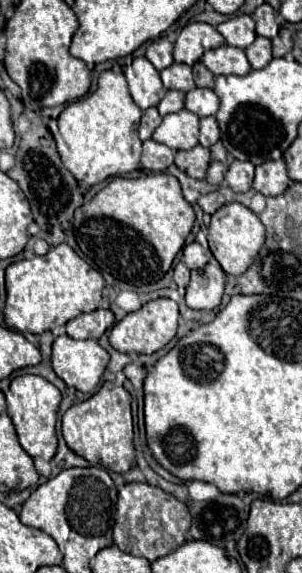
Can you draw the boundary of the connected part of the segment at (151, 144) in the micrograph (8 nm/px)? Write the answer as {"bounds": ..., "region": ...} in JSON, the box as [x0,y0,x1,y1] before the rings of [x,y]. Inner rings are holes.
{"bounds":[140,139,174,171],"region":[[[148,139],[148,141],[144,141],[144,151],[142,151],[140,163],[148,171],[166,171],[174,163],[174,151],[162,143]]]}

